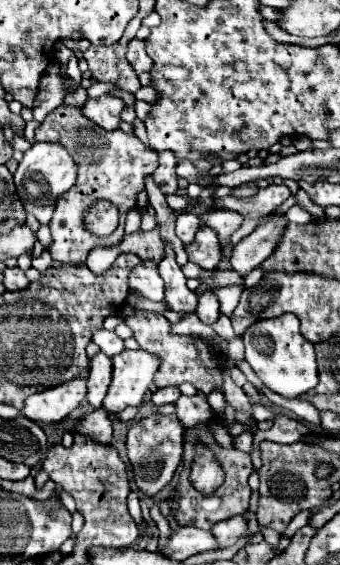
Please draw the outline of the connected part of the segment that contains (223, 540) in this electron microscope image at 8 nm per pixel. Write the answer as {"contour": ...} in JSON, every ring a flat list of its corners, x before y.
{"contour":[[236,515,236,517,230,517,228,521,216,523,212,527,212,533,214,537,218,537,220,549,232,547,238,539,242,539,248,533,248,521,244,515]]}

